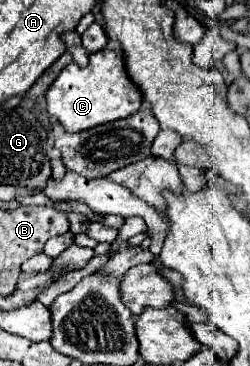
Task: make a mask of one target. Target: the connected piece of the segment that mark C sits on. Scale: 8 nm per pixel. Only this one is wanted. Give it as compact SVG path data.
M101 49L89 55L89 65L83 69L77 63L69 63L45 93L47 113L55 117L67 131L79 133L115 119L123 119L139 111L141 91L131 81L121 49Z

